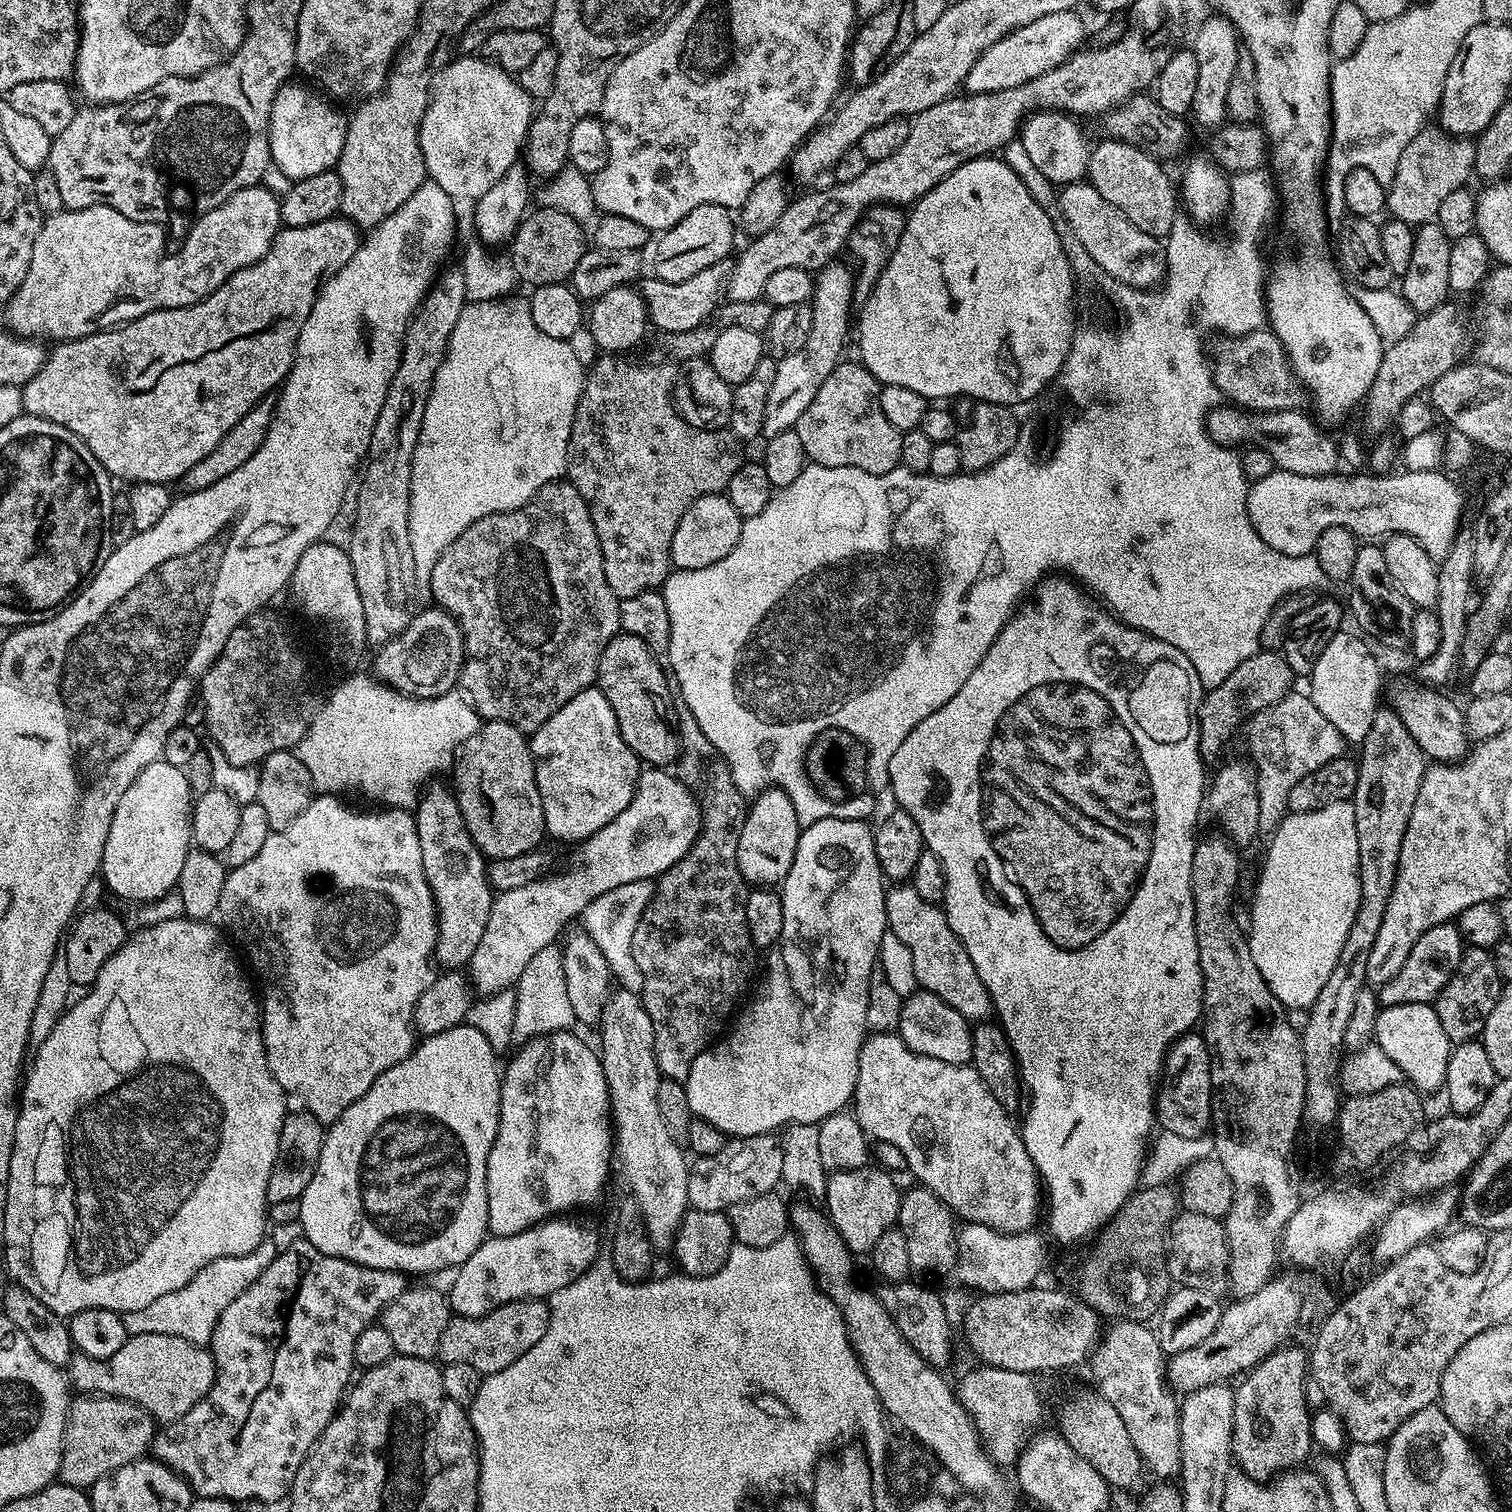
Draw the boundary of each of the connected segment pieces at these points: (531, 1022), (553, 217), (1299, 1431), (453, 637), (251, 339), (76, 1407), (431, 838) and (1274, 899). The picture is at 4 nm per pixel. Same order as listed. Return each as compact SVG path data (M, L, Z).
M556 946L538 950L538 954L534 954L534 958L526 965L526 970L522 970L516 980L516 1018L512 1035L517 1041L527 1042L537 1036L549 1036L551 1032L569 1031L570 1009L566 998L566 974L560 961L561 955L561 949Z
M540 206L537 209L537 212L536 209L529 211L511 238L511 271L517 277L520 275L528 286L565 283L571 277L574 266L578 266L578 258L582 258L582 254L586 251L585 225L557 208Z
M1281 1346L1276 1349L1276 1351L1271 1352L1265 1358L1264 1361L1262 1361L1261 1364L1257 1364L1255 1368L1251 1369L1239 1381L1241 1382L1240 1385L1235 1385L1234 1391L1234 1416L1233 1416L1233 1440L1232 1440L1232 1459L1234 1461L1235 1467L1239 1469L1239 1471L1242 1471L1246 1473L1250 1478L1254 1478L1255 1480L1263 1480L1265 1482L1277 1477L1282 1472L1291 1472L1293 1470L1299 1469L1301 1467L1300 1464L1303 1462L1304 1459L1307 1458L1308 1455L1311 1454L1312 1450L1314 1451L1314 1443L1312 1439L1312 1430L1311 1430L1311 1424L1312 1424L1312 1417L1313 1413L1308 1410L1308 1384L1310 1388L1310 1356L1307 1351L1304 1352L1300 1348L1288 1348L1289 1346Z
M421 607L402 634L379 645L377 652L380 653L376 656L375 679L403 696L415 696L417 700L429 700L453 691L460 671L464 669L464 635L460 633L460 623L443 608L431 607Z
M333 218L326 222L314 222L314 226L305 228L281 227L280 233L274 238L270 250L258 262L238 270L218 290L214 290L206 299L200 300L197 304L191 304L185 308L159 308L156 312L148 312L145 316L138 316L129 319L125 328L117 332L106 332L99 330L90 336L83 336L77 340L65 340L57 343L56 348L47 355L42 370L30 378L30 382L22 385L24 394L24 412L30 416L46 418L50 422L58 422L58 426L66 426L86 446L90 446L90 454L102 462L102 466L108 471L109 476L117 481L128 480L132 484L142 482L158 482L159 484L171 485L172 480L179 481L194 466L194 462L202 462L218 442L229 432L232 427L253 408L258 401L265 396L275 393L283 385L292 368L292 360L296 357L296 343L302 326L306 326L306 318L310 318L310 310L314 306L316 296L325 280L330 279L354 254L360 249L362 243L361 233L355 224L347 218Z
M77 1395L68 1406L59 1483L91 1489L98 1478L141 1459L151 1449L157 1431L157 1421L151 1414L129 1400L118 1396Z
M432 782L421 791L416 802L414 815L418 846L422 850L422 870L426 874L426 882L432 888L432 897L436 903L436 955L435 963L444 970L460 970L467 965L468 959L478 950L478 942L486 931L486 922L490 918L494 889L488 884L488 865L486 858L478 850L474 838L470 838L470 830L466 830L466 822L462 818L462 810L458 806L455 795L444 784Z
M1343 800L1313 812L1291 813L1285 816L1283 822L1276 827L1276 831L1271 833L1269 840L1272 841L1268 844L1268 853L1264 856L1264 869L1261 870L1260 881L1256 884L1256 897L1252 900L1252 932L1250 928L1246 939L1254 954L1254 966L1258 966L1266 986L1270 986L1270 990L1279 998L1285 1009L1300 1008L1300 1010L1306 1010L1312 1005L1314 998L1318 998L1326 978L1330 978L1330 974L1338 962L1338 954L1342 954L1342 946L1346 942L1346 936L1350 934L1350 926L1354 926L1354 916L1358 914L1360 866L1358 864L1358 830L1354 818L1354 806L1351 802Z

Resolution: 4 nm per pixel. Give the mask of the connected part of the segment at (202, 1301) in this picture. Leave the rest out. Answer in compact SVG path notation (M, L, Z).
M265 1238L250 1254L231 1256L230 1258L214 1258L186 1286L178 1290L170 1290L170 1294L162 1294L150 1306L142 1306L142 1310L130 1310L123 1313L124 1326L129 1336L138 1334L174 1334L174 1338L186 1338L186 1342L207 1345L214 1334L214 1326L218 1318L222 1318L222 1310L242 1294L274 1262L277 1250L271 1238Z

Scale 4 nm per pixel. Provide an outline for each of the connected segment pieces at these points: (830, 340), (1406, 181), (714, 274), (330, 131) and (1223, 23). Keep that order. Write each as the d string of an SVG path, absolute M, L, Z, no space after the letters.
M833 262L815 273L812 285L812 321L810 338L806 346L789 356L776 360L774 386L770 386L770 398L766 398L766 418L764 419L765 437L793 431L802 418L806 406L814 402L818 386L826 382L829 374L841 363L844 343L848 340L848 315L854 312L852 303L852 272L847 263Z
M1439 126L1424 127L1414 138L1414 142L1410 142L1410 146L1406 146L1406 150L1402 150L1402 158L1396 160L1394 182L1387 185L1387 215L1391 219L1401 220L1413 226L1435 221L1438 206L1442 206L1442 201L1452 194L1454 190L1465 187L1469 183L1468 179L1473 179L1475 153L1476 145L1471 139L1449 136Z
M727 263L710 266L706 270L702 270L702 274L694 274L694 278L690 278L686 282L666 282L655 278L649 278L646 281L647 279L645 279L639 285L638 291L641 298L648 304L649 325L655 331L657 328L660 334L667 334L694 330L694 326L709 323L711 316L708 315L715 310L716 303L718 303L717 308L721 303L729 279L730 268Z
M289 82L280 88L271 106L268 141L272 163L293 182L331 171L340 160L347 119L310 89Z
M1219 14L1212 17L1196 32L1190 41L1194 58L1198 58L1198 87L1194 90L1191 119L1196 119L1204 128L1219 129L1226 120L1226 93L1230 91L1230 78L1236 76L1238 58L1242 51L1238 43L1238 33L1229 20Z

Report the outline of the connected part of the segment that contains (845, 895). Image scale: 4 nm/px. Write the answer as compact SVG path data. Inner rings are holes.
M823 818L803 829L798 838L798 850L794 850L794 862L786 874L779 889L782 898L782 934L778 934L778 942L772 945L768 956L768 981L764 984L764 993L745 1010L735 1017L728 1040L720 1038L704 1049L690 1066L690 1074L682 1082L686 1090L686 1102L690 1102L690 1110L697 1120L710 1122L718 1131L728 1138L741 1136L767 1136L775 1133L781 1126L789 1124L819 1124L820 1121L833 1116L838 1111L847 1109L856 1095L858 1082L858 1058L870 1029L866 1022L866 1008L869 1006L869 986L874 978L881 940L887 931L885 918L886 882L880 863L877 860L875 831L864 820L843 820L842 818Z

